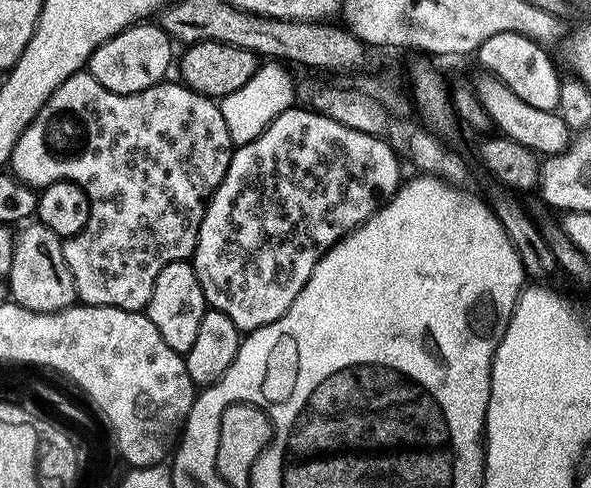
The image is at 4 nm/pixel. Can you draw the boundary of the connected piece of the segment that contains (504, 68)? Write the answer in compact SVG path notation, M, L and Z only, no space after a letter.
M504 32L484 40L484 44L476 52L476 58L479 58L491 70L487 71L493 77L498 78L508 88L512 88L512 92L516 92L520 100L532 104L532 108L557 110L563 79L558 78L558 70L554 67L553 60L542 50L545 49L533 38Z

